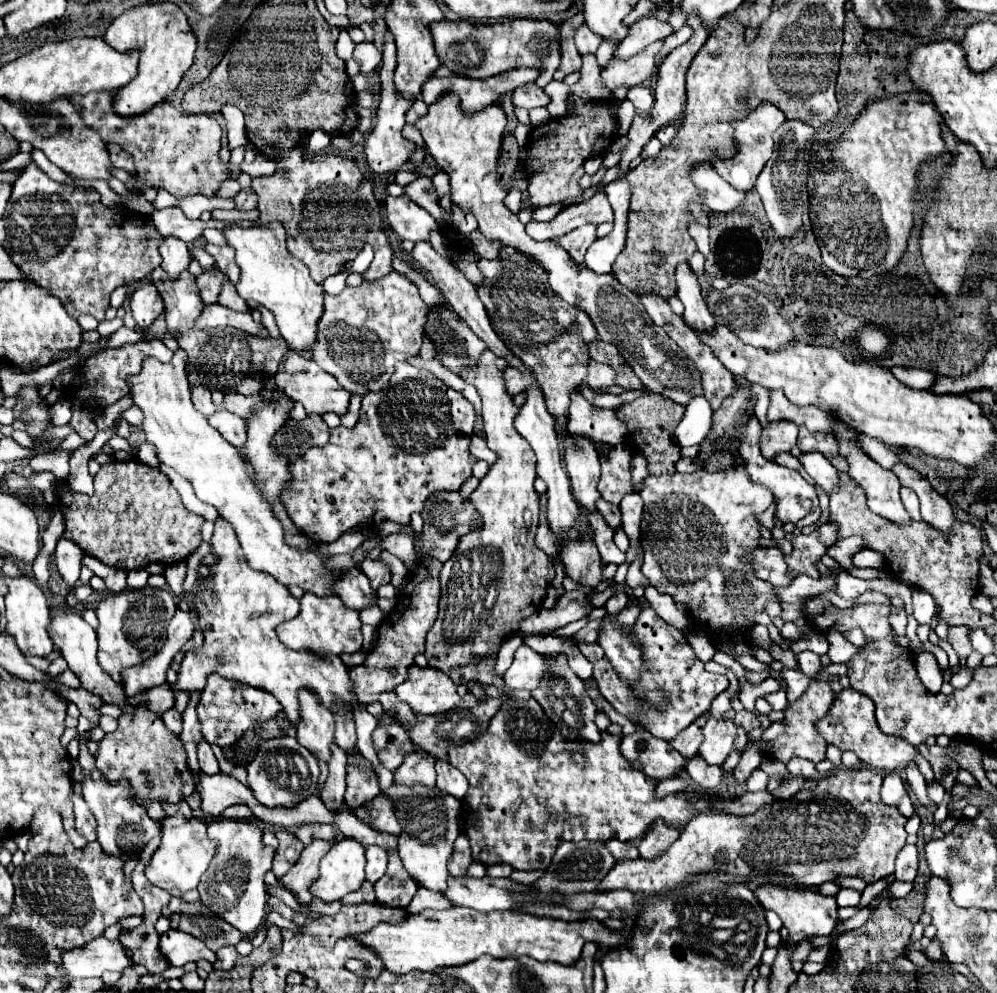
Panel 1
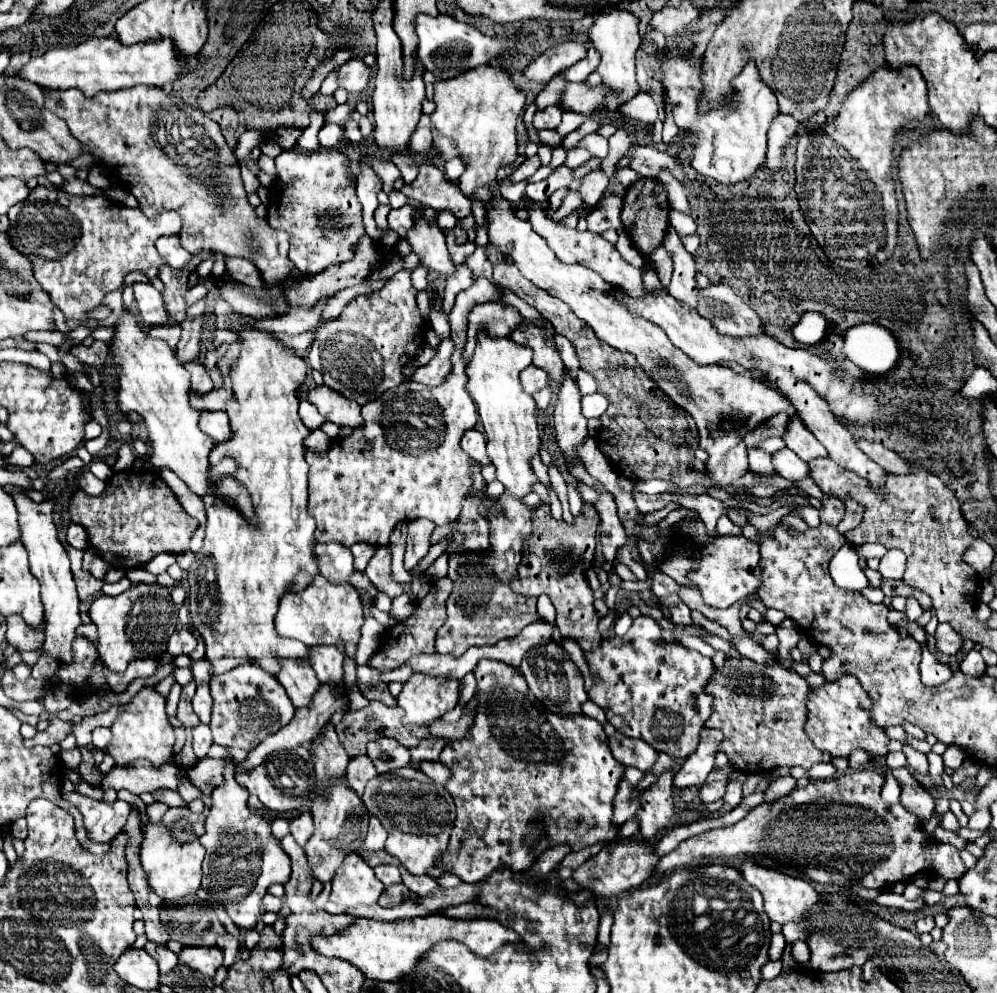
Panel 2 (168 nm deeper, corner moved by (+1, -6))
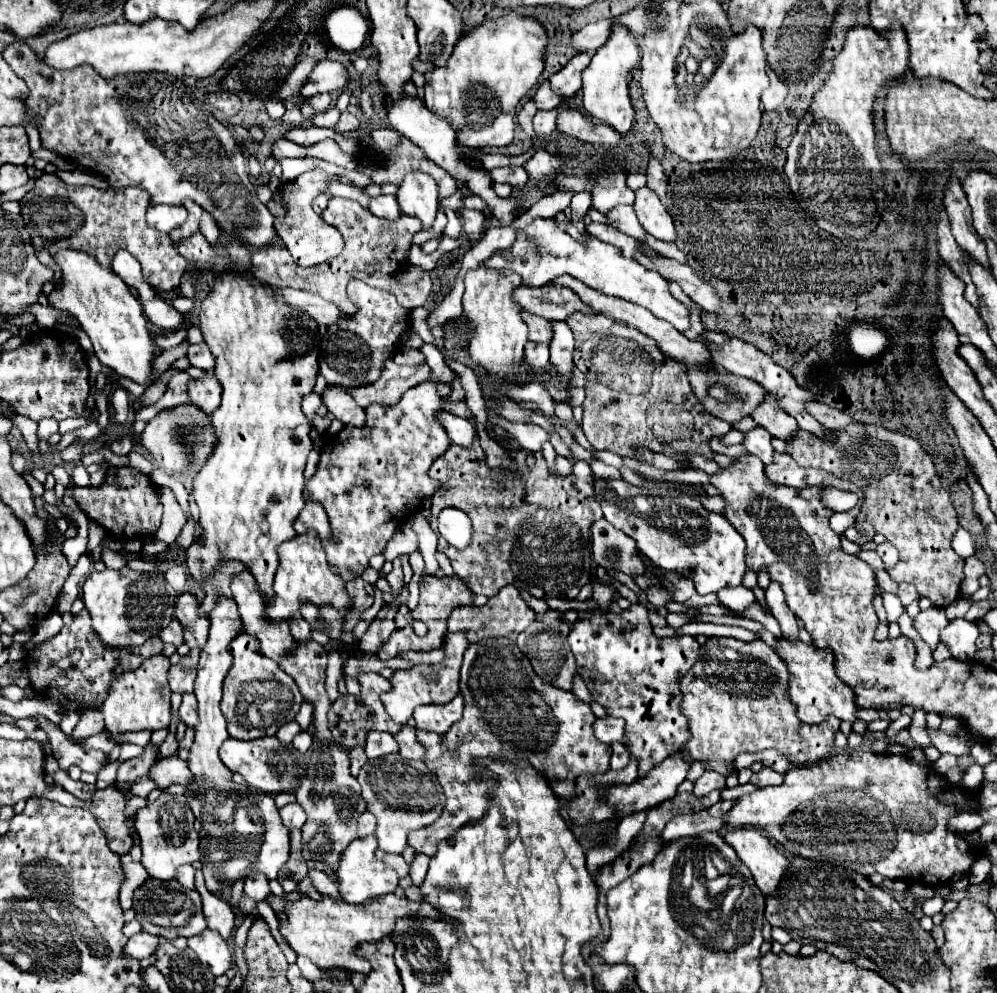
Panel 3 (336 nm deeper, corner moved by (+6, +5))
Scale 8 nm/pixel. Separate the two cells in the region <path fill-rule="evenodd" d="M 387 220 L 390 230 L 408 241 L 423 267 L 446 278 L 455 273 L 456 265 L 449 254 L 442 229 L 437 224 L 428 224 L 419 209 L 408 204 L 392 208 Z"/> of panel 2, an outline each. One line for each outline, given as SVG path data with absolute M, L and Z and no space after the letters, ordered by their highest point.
M408 204L398 207L398 209L392 208L387 216L390 230L398 234L400 239L405 240L408 237L408 231L416 225L418 212L419 209Z
M421 211L417 213L416 225L408 231L406 240L423 267L446 278L455 273L456 265L449 254L442 229L437 224L428 224Z

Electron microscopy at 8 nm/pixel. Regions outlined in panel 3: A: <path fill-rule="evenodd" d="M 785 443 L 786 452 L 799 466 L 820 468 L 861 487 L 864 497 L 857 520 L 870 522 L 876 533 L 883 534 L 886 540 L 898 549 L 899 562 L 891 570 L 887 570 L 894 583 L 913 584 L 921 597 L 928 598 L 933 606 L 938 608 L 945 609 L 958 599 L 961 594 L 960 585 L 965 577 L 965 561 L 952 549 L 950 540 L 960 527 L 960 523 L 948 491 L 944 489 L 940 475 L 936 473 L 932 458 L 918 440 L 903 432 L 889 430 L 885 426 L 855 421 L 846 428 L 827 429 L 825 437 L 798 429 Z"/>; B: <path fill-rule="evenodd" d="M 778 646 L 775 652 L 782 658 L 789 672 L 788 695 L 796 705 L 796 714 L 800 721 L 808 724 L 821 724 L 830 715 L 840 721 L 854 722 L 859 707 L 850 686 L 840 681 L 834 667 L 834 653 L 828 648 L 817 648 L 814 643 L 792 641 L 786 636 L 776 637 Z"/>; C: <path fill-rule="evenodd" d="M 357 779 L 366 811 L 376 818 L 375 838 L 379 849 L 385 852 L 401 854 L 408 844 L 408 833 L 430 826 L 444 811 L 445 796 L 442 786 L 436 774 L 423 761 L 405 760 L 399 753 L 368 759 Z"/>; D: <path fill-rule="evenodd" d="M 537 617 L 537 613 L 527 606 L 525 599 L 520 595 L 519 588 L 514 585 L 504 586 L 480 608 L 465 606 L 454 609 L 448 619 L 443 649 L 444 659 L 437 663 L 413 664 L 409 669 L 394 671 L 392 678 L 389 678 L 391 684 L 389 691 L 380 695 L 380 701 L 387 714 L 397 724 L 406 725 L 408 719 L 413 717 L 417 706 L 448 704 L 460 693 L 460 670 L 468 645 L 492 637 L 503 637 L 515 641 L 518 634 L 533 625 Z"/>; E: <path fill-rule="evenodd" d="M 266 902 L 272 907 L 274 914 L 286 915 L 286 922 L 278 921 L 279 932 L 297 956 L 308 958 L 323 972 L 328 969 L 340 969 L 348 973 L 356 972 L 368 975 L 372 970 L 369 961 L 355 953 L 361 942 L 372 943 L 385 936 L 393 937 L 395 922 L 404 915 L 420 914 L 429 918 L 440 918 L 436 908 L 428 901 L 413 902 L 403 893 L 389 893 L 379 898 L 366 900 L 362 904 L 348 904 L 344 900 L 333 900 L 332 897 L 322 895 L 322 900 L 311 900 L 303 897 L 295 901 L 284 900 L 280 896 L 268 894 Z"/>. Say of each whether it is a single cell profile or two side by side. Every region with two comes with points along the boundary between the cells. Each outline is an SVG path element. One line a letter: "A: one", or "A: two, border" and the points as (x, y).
A: one
B: one
C: one
D: two, border (447, 633), (462, 630), (470, 643)
E: one

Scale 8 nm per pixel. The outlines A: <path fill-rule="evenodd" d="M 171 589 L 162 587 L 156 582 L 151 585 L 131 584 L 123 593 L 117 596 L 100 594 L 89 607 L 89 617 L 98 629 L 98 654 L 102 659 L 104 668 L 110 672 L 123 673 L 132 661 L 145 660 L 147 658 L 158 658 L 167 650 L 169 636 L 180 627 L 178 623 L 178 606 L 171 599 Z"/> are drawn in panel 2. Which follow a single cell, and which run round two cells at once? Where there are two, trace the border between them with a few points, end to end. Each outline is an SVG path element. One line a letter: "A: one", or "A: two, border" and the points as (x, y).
A: one

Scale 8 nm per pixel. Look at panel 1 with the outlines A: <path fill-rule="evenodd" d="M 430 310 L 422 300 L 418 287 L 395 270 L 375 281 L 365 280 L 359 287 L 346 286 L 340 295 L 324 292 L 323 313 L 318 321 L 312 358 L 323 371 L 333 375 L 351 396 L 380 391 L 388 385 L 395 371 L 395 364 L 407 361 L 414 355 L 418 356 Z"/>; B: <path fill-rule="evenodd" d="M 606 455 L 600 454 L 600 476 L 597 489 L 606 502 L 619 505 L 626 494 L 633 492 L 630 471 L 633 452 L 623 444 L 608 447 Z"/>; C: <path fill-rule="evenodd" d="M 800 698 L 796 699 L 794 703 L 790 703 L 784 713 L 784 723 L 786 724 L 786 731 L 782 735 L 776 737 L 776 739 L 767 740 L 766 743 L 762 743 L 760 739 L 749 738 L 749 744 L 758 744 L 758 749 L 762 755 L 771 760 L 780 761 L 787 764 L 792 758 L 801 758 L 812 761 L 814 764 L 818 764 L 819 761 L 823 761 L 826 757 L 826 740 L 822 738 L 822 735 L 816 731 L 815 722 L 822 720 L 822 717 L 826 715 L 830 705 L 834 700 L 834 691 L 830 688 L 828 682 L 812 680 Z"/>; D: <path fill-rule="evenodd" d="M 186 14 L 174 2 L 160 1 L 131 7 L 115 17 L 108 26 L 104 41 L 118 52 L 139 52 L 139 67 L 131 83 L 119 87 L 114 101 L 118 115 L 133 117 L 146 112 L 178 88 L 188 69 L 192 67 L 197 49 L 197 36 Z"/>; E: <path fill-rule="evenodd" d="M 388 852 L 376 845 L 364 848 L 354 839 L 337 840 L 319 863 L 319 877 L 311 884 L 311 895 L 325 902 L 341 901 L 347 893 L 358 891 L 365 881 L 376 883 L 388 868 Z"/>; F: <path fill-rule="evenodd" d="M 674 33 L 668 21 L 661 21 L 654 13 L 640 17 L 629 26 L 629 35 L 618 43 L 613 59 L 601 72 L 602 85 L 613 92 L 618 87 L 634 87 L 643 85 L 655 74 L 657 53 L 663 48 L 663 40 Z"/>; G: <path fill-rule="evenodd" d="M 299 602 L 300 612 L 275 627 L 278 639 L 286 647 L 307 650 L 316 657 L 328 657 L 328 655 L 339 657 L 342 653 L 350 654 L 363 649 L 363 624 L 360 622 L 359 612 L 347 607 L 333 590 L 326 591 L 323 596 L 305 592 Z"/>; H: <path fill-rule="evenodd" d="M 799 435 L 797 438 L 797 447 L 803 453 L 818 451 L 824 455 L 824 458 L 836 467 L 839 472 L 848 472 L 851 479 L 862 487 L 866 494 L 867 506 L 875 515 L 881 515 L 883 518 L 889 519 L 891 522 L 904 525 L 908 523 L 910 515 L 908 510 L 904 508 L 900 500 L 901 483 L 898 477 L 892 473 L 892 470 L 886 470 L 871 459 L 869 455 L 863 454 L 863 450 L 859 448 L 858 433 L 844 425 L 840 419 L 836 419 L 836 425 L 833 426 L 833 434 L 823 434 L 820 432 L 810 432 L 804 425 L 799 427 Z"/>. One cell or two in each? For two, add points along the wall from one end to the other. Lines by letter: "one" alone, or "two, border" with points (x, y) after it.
A: one
B: one
C: one
D: one
E: two, border (365, 848), (366, 861), (364, 872), (367, 879)
F: two, border (662, 40), (658, 39), (651, 42), (627, 58), (613, 58)
G: one
H: two, border (833, 434), (837, 443), (836, 449), (845, 461), (848, 471)

